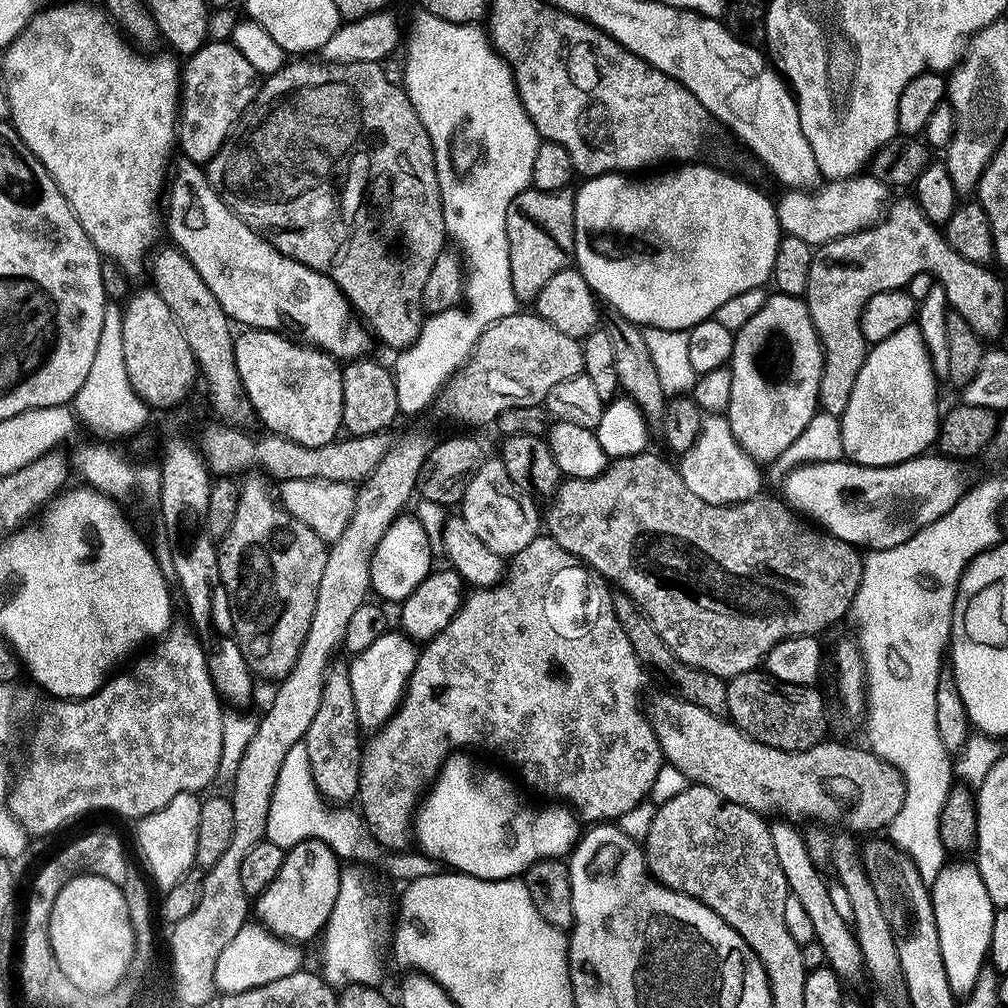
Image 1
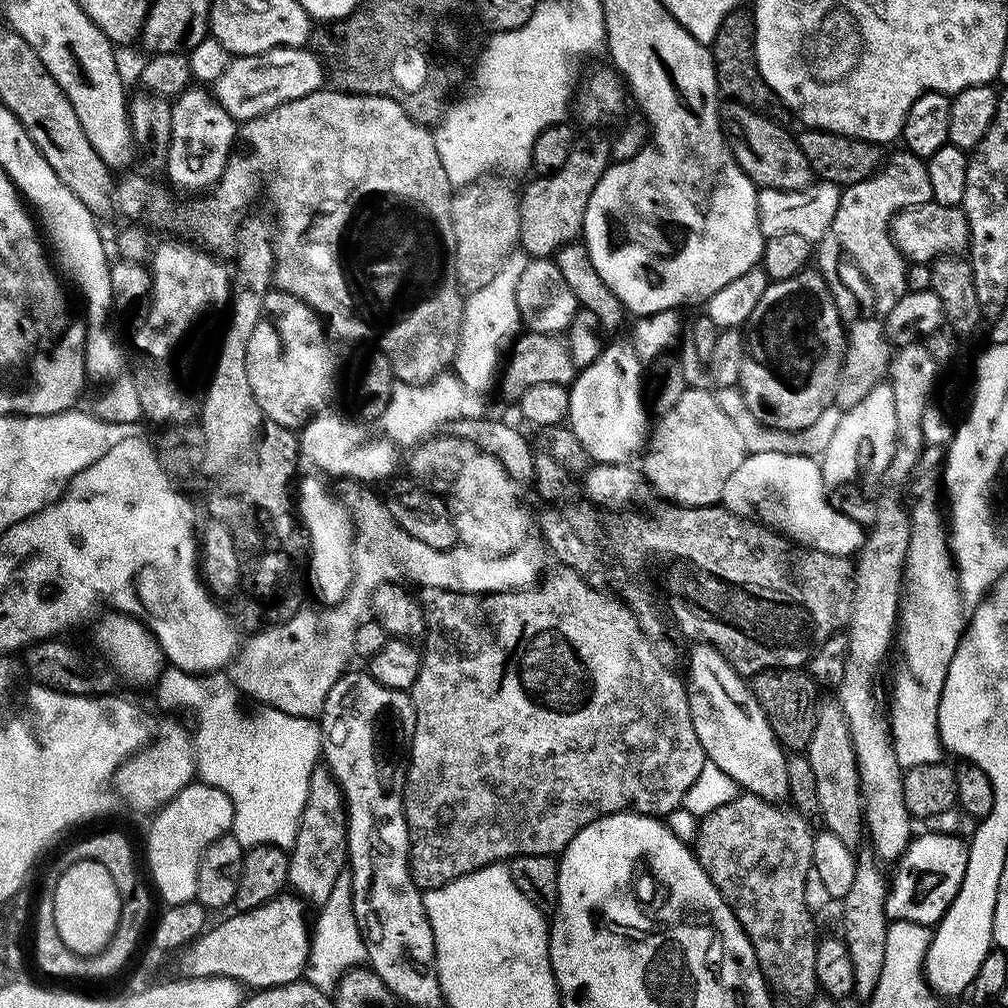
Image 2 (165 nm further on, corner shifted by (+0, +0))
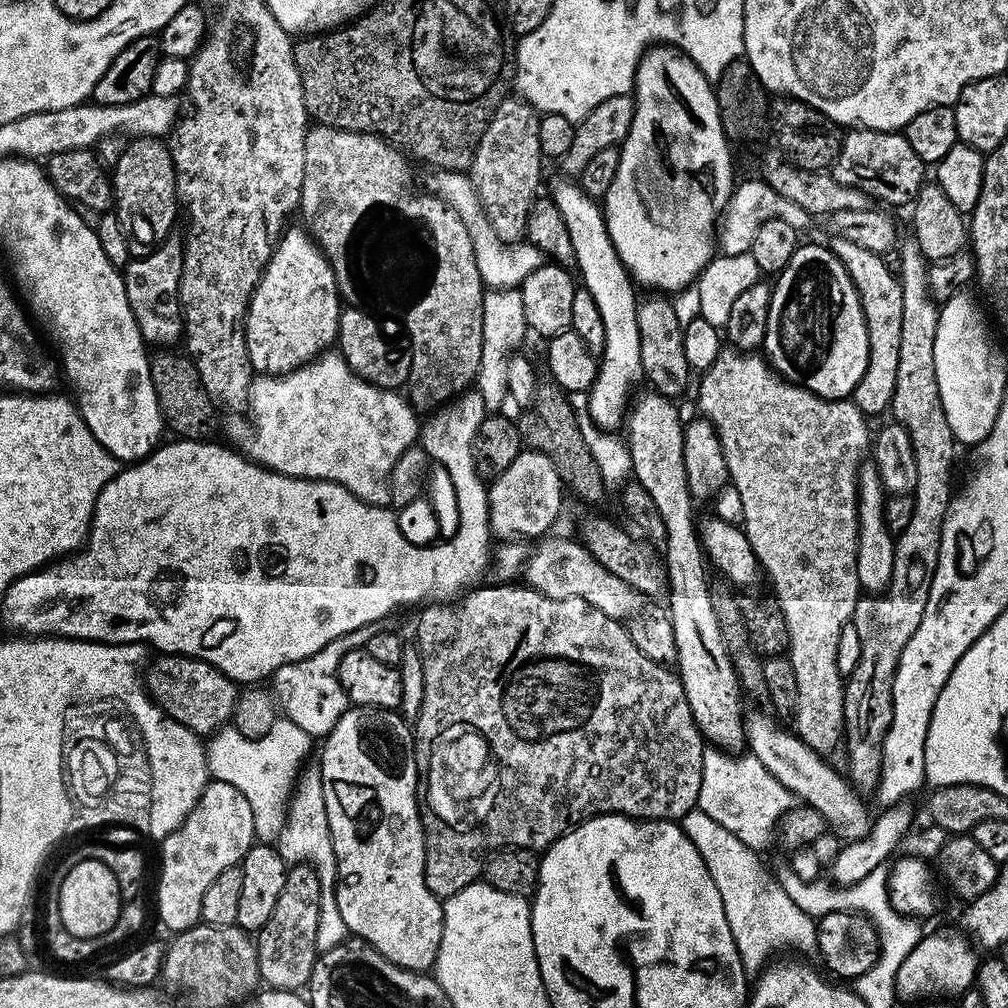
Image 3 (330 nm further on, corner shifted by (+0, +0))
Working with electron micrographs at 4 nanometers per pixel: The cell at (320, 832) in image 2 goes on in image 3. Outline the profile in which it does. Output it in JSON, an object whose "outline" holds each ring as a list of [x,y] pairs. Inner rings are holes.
{"outline":[[[300,862],[287,869],[282,894],[278,894],[278,902],[268,922],[258,933],[260,980],[268,983],[265,985],[269,989],[296,992],[311,981],[312,968],[316,965],[318,955],[316,931],[321,895],[320,879],[311,864]]]}

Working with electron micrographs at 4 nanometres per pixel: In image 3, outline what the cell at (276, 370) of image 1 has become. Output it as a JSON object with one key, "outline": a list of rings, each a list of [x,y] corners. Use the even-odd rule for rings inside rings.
{"outline":[[[289,227],[276,241],[276,248],[264,268],[260,284],[249,299],[244,321],[244,334],[248,338],[246,355],[252,359],[253,365],[264,364],[263,371],[268,374],[292,372],[304,364],[311,364],[317,356],[336,344],[341,307],[340,291],[336,289],[336,275],[330,262],[303,227]]]}

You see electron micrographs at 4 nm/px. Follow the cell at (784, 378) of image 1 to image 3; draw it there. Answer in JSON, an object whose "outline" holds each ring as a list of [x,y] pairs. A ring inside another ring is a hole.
{"outline":[[[801,243],[772,284],[763,355],[773,372],[823,400],[849,399],[866,374],[866,318],[849,269],[830,249]]]}

